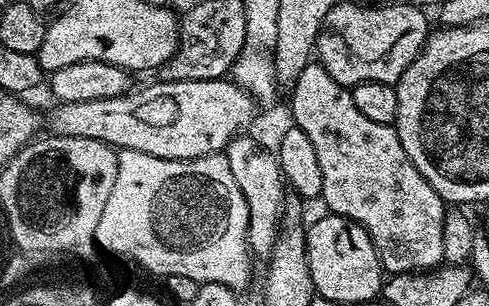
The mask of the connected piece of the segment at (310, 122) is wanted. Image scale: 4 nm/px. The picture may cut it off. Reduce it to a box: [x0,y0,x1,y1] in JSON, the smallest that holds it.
[290,61,447,275]

